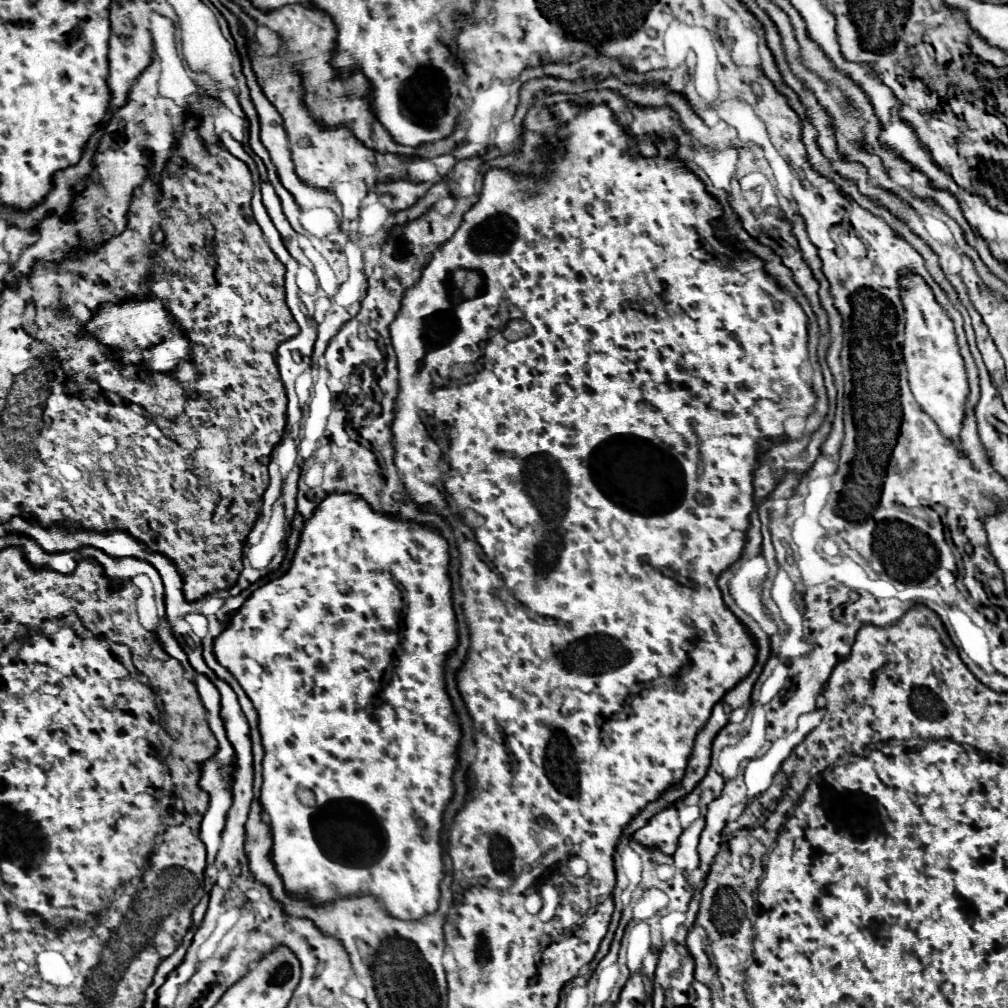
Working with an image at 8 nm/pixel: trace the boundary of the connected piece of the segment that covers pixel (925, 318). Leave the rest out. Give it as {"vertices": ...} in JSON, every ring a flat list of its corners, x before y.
{"vertices":[[902,278,902,304,906,310,906,340,902,346,904,362,908,368,908,380,916,402,938,424,940,432,948,438,958,438,964,418,964,404,968,396,968,382,962,356,958,354,954,324,948,314,936,304,932,290,922,278]]}

